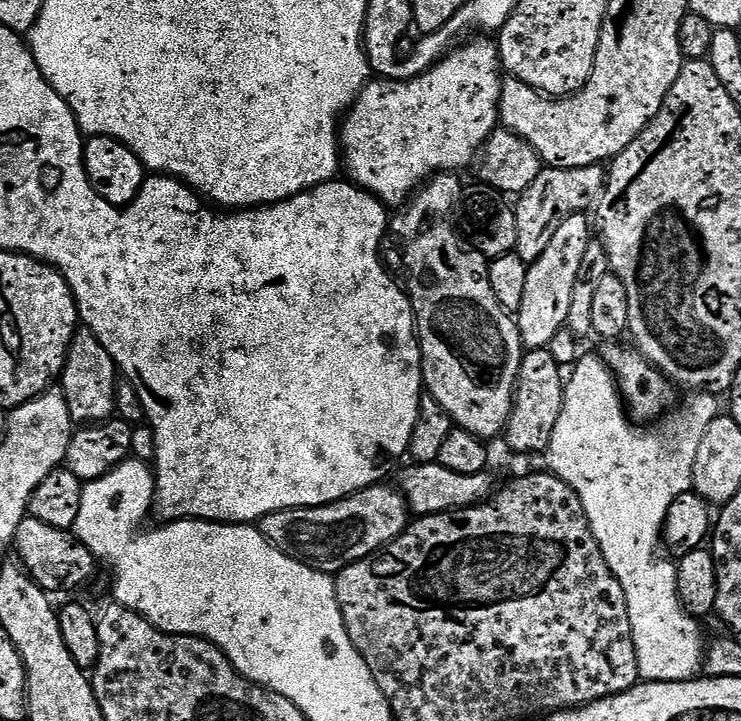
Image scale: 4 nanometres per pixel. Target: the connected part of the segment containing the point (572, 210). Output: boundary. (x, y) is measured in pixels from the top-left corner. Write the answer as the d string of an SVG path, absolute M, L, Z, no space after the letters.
M591 164L585 168L545 167L538 174L538 178L534 178L531 186L519 193L517 200L520 201L515 201L514 207L518 218L518 242L516 243L515 255L520 256L522 262L526 262L528 265L533 264L538 258L542 258L542 250L546 250L546 246L550 246L550 238L557 226L566 218L587 213L593 207L594 201L600 193L604 191L605 183L606 172L599 164Z

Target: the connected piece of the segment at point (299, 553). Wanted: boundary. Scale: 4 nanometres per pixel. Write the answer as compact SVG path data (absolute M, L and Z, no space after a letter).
M384 482L373 484L371 488L364 488L333 504L267 512L258 521L260 533L287 556L303 560L319 572L335 574L380 548L385 548L407 530L410 523L408 504L399 487L387 488L386 485Z

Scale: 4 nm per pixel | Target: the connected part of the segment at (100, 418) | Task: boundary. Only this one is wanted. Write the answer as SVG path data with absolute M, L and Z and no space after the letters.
M77 327L72 344L68 348L64 371L58 377L59 387L64 393L66 406L70 410L73 421L77 425L87 426L103 424L104 421L113 419L116 411L117 383L118 369L110 358L106 346L102 346L88 328Z

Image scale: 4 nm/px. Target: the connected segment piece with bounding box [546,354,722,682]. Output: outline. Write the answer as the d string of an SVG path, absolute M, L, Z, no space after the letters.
M581 355L579 359L576 360L564 385L564 405L562 406L562 414L558 414L558 426L554 426L554 435L550 437L550 446L546 453L546 459L548 459L548 464L546 464L547 471L551 472L552 475L557 476L562 482L566 482L566 486L570 486L570 490L574 490L574 494L578 494L578 498L582 502L582 510L588 519L588 529L594 534L594 538L598 542L598 546L606 558L606 566L610 566L614 578L618 578L618 582L622 586L622 594L626 594L626 610L630 614L630 630L632 631L634 646L636 647L640 680L644 682L650 680L653 680L654 682L691 680L697 673L699 673L696 672L699 668L701 671L702 665L706 660L706 640L704 644L704 632L700 629L701 621L684 609L682 602L680 601L678 586L676 585L676 564L673 563L671 559L668 559L669 561L663 560L663 558L656 553L658 550L661 551L662 548L664 523L668 517L670 506L682 494L693 491L692 475L694 474L694 462L698 455L698 446L702 443L702 437L705 436L706 430L710 426L710 422L714 422L714 418L721 415L722 412L722 404L720 408L719 402L716 401L719 399L717 399L711 392L701 392L693 395L691 398L693 400L690 401L689 404L682 405L680 409L677 407L671 414L663 417L662 425L664 424L664 432L647 432L647 430L644 429L647 427L637 426L630 419L626 411L626 405L621 397L620 390L616 387L616 378L612 375L611 370L605 366L603 359L601 359L599 355Z

